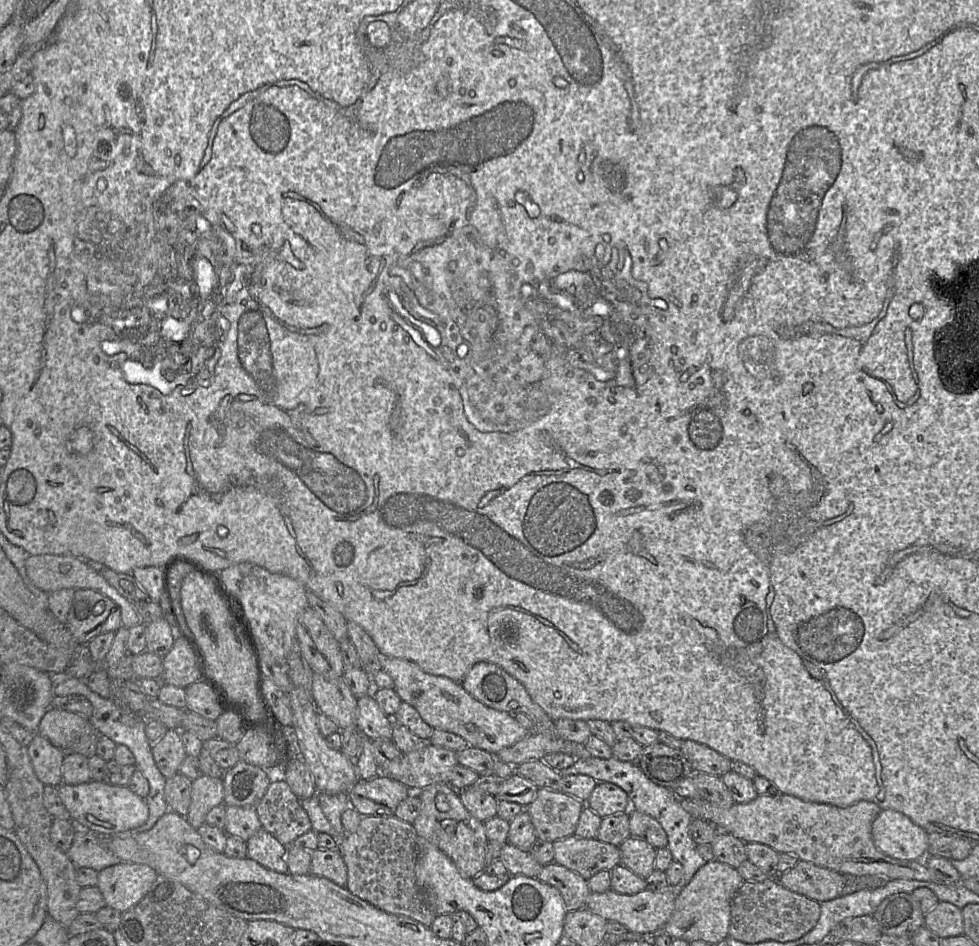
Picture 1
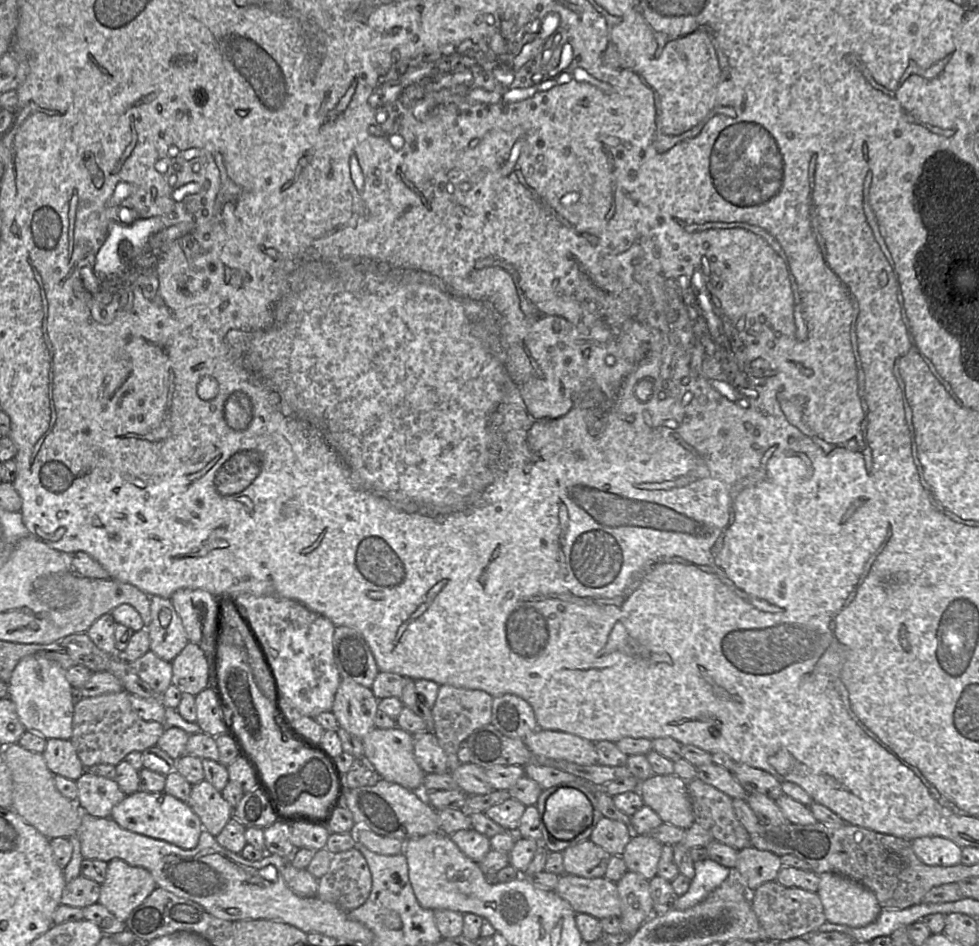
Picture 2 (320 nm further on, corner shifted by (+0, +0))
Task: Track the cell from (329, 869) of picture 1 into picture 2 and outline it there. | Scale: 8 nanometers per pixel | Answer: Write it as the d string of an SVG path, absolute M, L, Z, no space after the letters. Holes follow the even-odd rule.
M356 848L332 855L328 871L318 880L317 897L349 912L368 899L372 876L366 859Z

